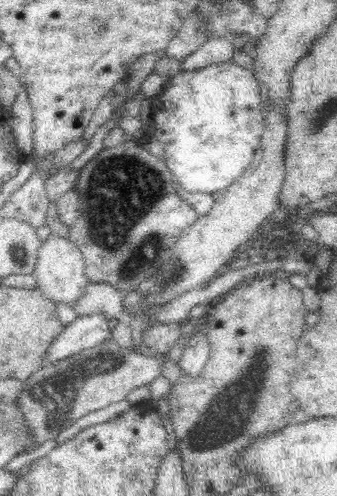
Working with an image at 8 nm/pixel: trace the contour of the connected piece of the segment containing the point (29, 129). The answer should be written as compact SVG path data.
M21 88L8 116L11 117L12 137L16 146L25 156L30 155L33 151L33 109L26 89Z

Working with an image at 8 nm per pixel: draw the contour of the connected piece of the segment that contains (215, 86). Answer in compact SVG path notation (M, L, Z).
M233 60L230 62L216 64L213 66L208 66L207 68L200 70L186 70L174 77L170 78L165 85L164 91L153 98L152 100L152 118L149 123L149 127L154 128L154 137L160 143L164 144L163 154L164 162L167 164L168 170L171 172L172 178L176 181L179 190L183 192L202 192L202 194L218 194L222 193L233 184L240 176L246 172L246 169L250 166L250 163L254 160L255 154L257 153L258 147L262 142L262 136L265 130L263 105L261 104L261 93L260 84L256 79L253 69L242 68L242 66L237 66Z

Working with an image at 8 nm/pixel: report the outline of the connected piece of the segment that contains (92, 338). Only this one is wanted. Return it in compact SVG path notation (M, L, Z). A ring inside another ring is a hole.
M88 314L66 325L47 348L44 365L65 360L110 338L112 327L103 314Z

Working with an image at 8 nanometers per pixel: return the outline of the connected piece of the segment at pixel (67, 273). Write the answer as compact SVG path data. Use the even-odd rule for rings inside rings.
M50 233L37 252L37 263L34 277L36 288L43 292L44 298L54 301L55 304L64 302L70 307L83 295L89 280L85 275L85 260L81 250L70 241Z

